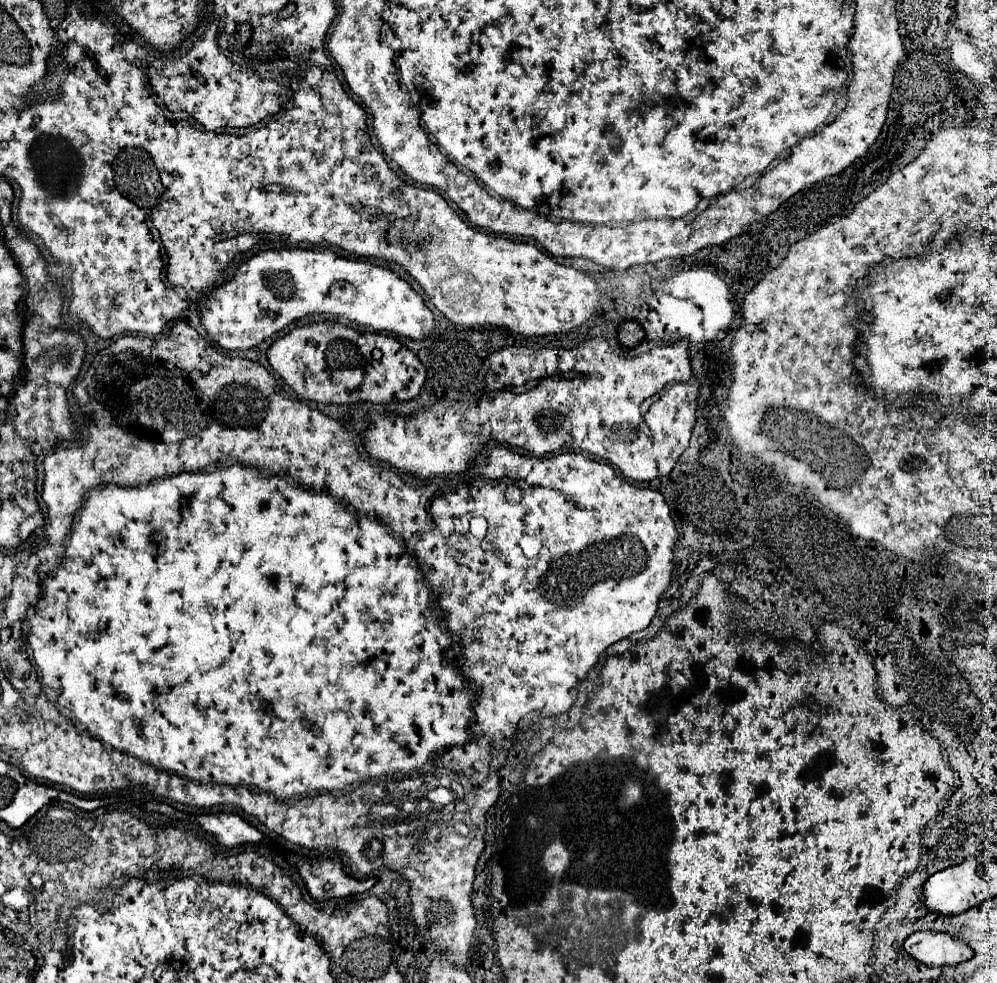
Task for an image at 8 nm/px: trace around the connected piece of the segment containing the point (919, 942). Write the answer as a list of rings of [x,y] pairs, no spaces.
[[[934,930],[914,932],[904,942],[904,950],[926,966],[954,966],[974,956],[972,948],[962,938]]]

